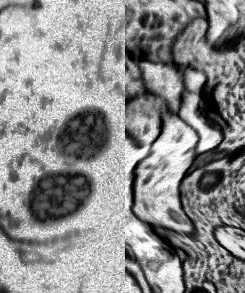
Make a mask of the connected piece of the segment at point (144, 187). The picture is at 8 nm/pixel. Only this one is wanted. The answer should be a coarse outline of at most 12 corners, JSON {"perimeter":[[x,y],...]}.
{"perimeter":[[172,110],[136,166],[134,214],[182,234],[178,186],[198,132]]}

